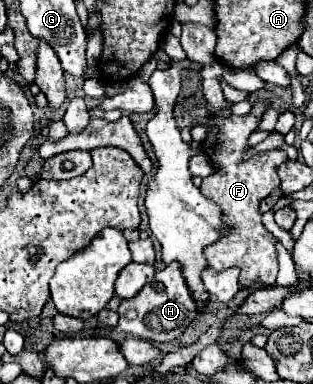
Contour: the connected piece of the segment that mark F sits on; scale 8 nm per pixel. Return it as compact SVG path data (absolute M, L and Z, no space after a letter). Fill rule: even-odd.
M256 100L252 104L252 110L250 114L246 116L210 116L204 124L206 128L206 138L202 142L202 150L212 158L214 162L214 174L212 176L206 176L202 180L202 186L200 186L200 192L212 200L214 204L220 206L222 210L222 236L204 248L204 258L206 262L214 268L214 270L224 270L224 268L230 268L230 266L238 266L242 272L240 272L240 284L242 286L254 286L254 284L274 284L276 282L276 274L278 274L278 260L276 260L276 248L274 248L274 242L276 238L262 226L262 214L258 212L258 204L262 198L266 198L274 188L280 186L280 176L278 176L278 166L284 164L288 160L286 152L276 148L276 150L268 150L268 152L262 152L262 154L254 154L252 158L244 158L250 150L248 146L248 138L250 134L258 128L260 120L262 120L262 114L270 108L270 100Z

